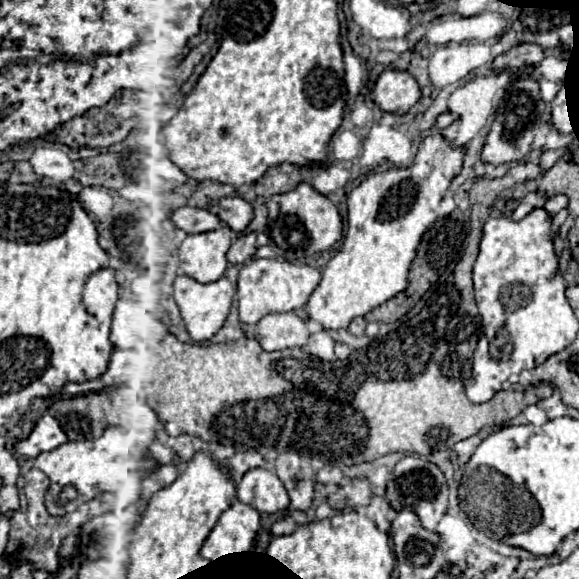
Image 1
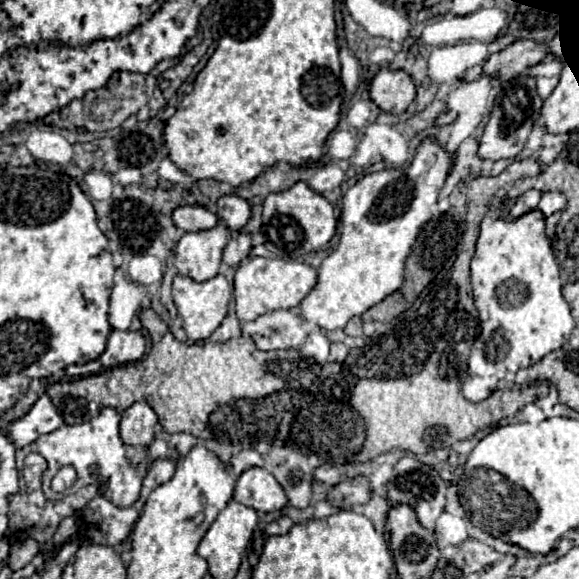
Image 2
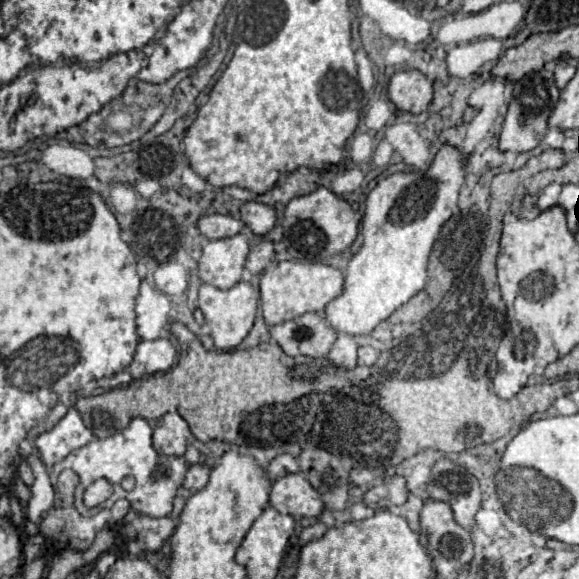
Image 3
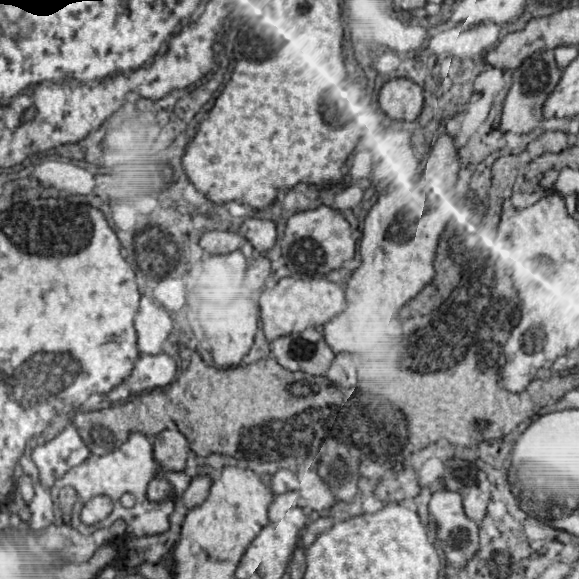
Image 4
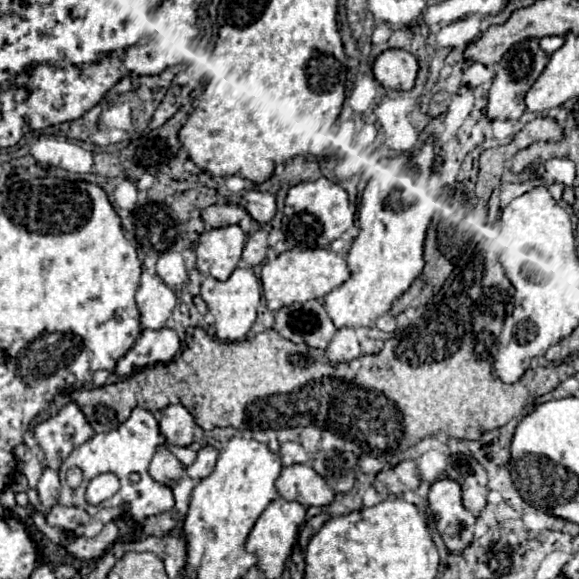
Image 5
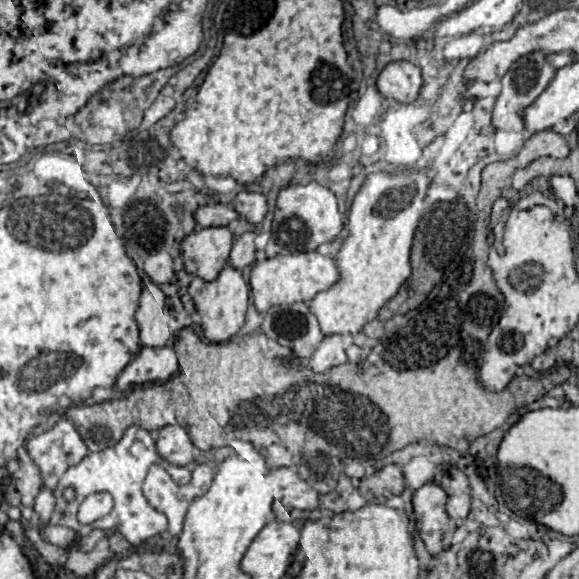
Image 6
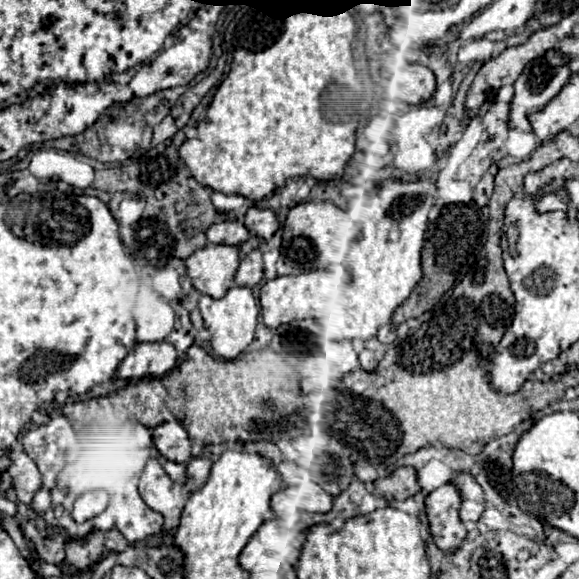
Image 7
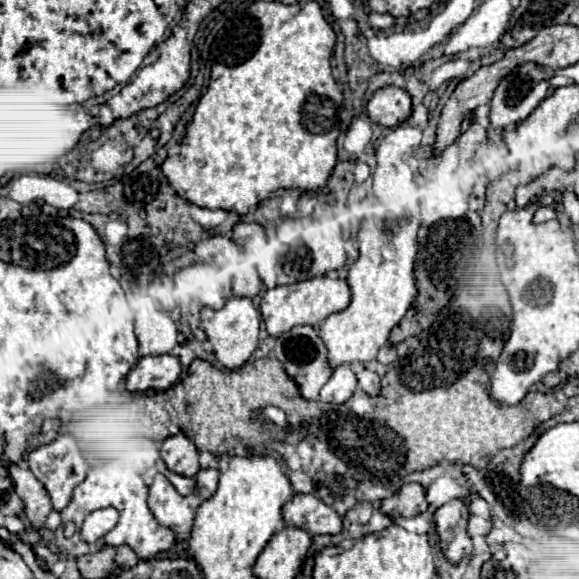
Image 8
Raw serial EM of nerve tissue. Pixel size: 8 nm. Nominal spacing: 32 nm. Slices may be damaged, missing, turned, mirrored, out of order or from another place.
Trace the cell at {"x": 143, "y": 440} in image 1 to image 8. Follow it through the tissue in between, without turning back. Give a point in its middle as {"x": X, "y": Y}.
{"x": 179, "y": 453}

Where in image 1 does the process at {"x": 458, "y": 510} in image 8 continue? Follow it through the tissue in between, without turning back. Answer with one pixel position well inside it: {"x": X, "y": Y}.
{"x": 420, "y": 559}

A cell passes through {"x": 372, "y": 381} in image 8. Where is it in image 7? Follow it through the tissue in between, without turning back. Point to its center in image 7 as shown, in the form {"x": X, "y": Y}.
{"x": 369, "y": 360}

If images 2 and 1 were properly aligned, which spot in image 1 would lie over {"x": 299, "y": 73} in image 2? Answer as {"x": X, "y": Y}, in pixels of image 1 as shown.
{"x": 303, "y": 74}

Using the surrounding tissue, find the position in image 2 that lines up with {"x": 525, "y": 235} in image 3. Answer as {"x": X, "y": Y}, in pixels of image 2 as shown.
{"x": 501, "y": 240}

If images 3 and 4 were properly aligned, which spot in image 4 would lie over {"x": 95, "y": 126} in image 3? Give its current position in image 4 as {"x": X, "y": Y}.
{"x": 95, "y": 142}

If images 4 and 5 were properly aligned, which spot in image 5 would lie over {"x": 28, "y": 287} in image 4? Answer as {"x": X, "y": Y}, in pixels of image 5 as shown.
{"x": 29, "y": 266}

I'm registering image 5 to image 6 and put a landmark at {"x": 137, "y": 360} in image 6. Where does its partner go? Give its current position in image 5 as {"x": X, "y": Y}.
{"x": 139, "y": 341}

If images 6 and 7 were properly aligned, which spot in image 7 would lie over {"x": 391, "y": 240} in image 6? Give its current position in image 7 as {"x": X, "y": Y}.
{"x": 404, "y": 243}

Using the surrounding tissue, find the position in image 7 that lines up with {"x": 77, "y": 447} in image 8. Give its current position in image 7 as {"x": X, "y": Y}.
{"x": 70, "y": 428}

